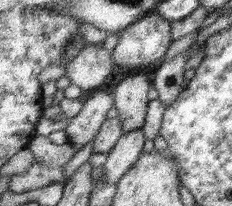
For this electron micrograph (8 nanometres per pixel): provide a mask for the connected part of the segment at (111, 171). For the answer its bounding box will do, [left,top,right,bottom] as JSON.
[94,129,144,184]

